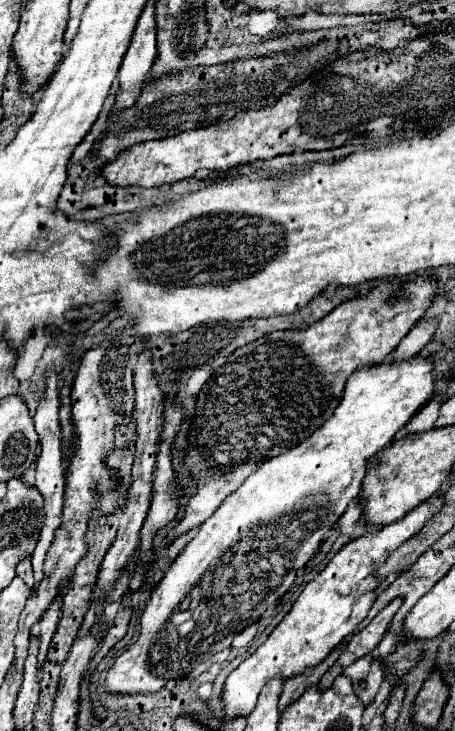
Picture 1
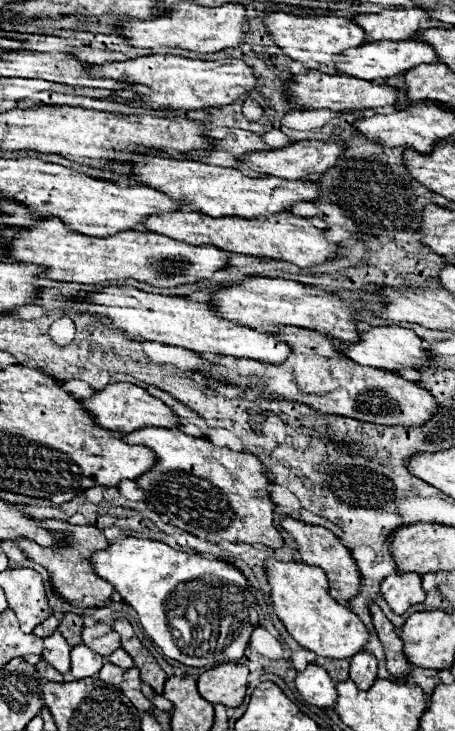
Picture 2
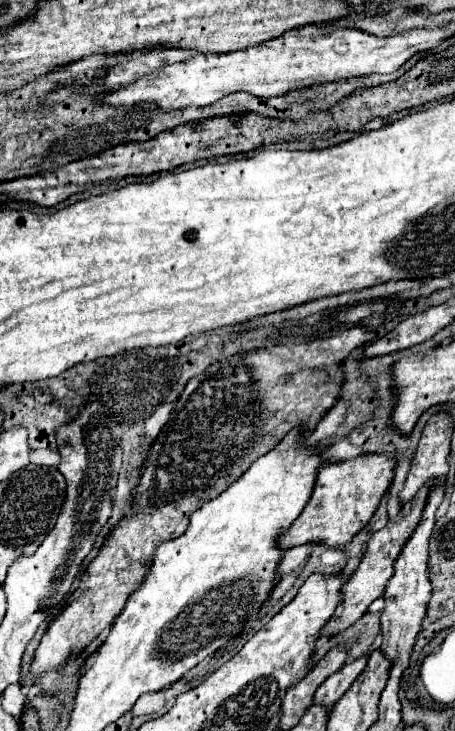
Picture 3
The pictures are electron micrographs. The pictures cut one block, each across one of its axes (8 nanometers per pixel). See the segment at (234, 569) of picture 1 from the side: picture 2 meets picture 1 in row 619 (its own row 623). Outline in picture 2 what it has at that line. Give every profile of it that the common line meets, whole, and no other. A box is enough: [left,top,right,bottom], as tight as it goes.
[92,536,260,668]

